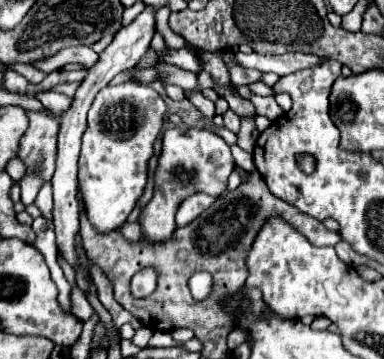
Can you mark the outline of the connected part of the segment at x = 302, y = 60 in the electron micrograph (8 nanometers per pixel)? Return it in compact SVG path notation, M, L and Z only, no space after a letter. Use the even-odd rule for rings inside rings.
M294 52L294 54L280 54L280 56L262 56L262 54L236 54L236 60L246 66L246 68L256 68L260 72L276 72L278 76L294 74L304 68L314 68L322 64L322 58L316 54L304 54L304 52Z

